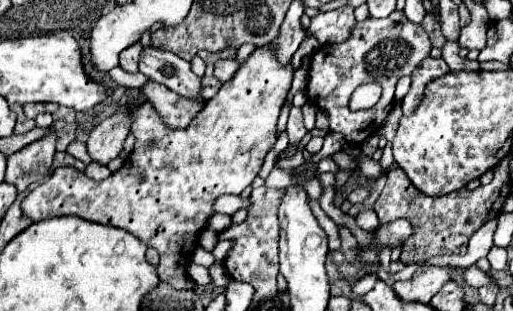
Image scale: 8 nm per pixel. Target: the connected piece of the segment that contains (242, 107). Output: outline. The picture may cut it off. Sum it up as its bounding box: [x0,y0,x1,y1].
[22,44,294,290]

